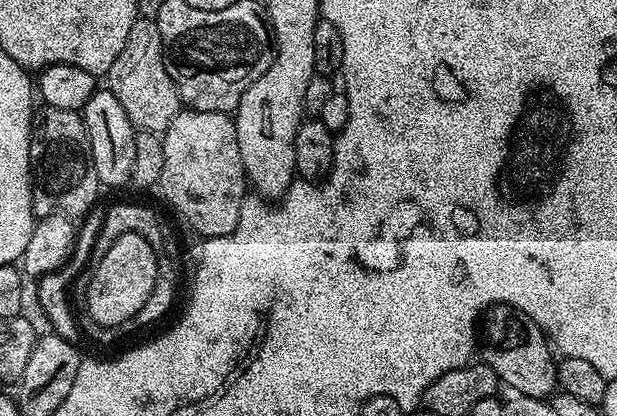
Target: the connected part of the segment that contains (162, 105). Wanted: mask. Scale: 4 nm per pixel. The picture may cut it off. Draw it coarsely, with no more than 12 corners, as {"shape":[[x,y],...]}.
{"shape":[[137,18],[106,88],[136,130],[181,111],[155,19]]}

